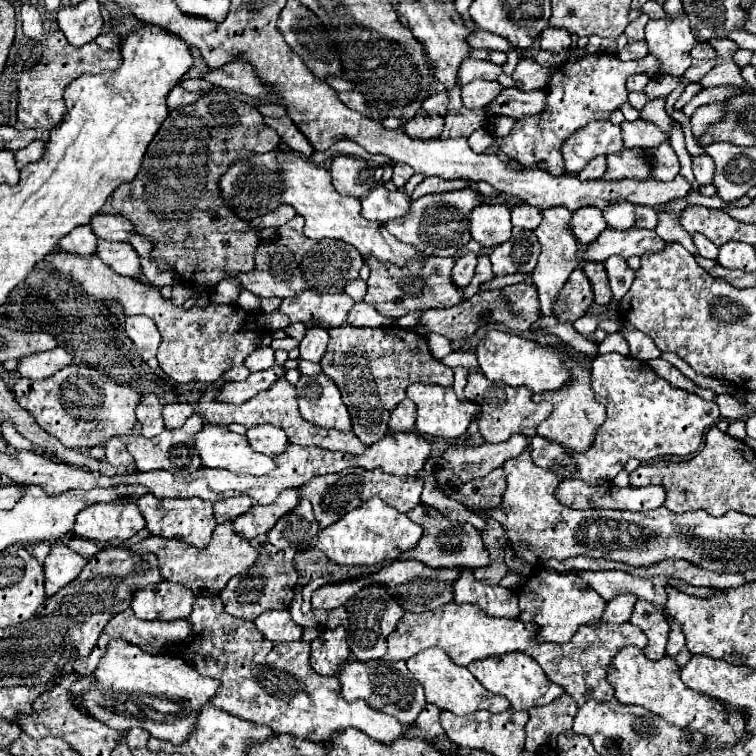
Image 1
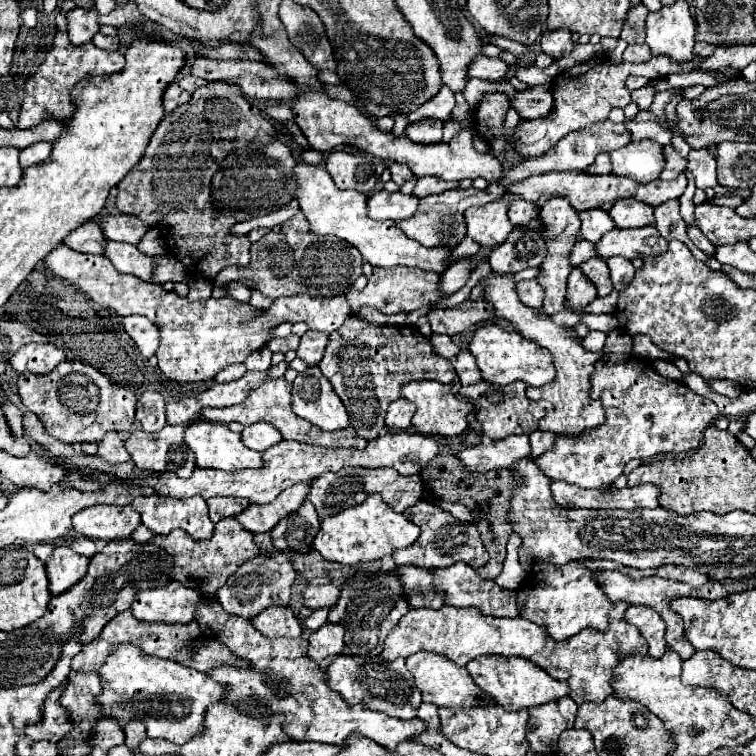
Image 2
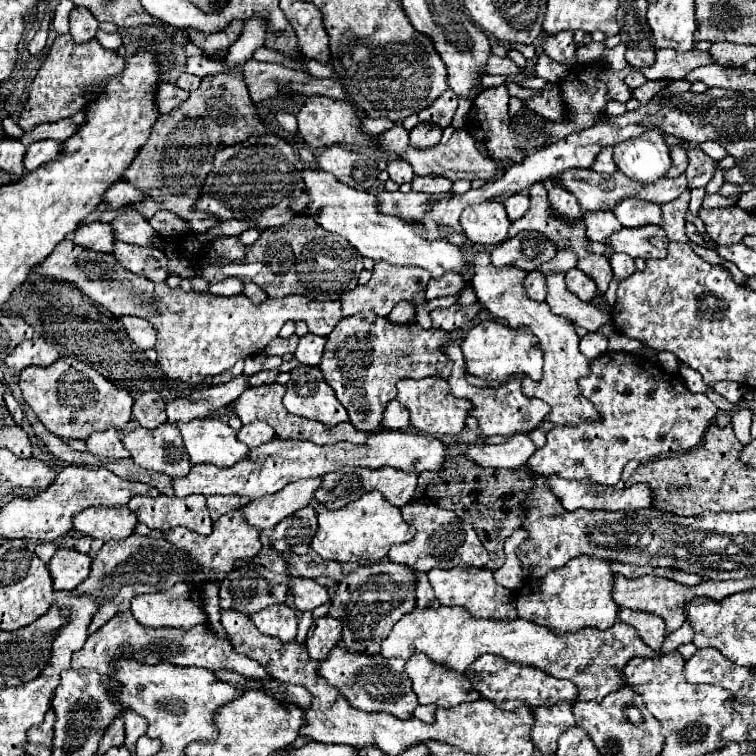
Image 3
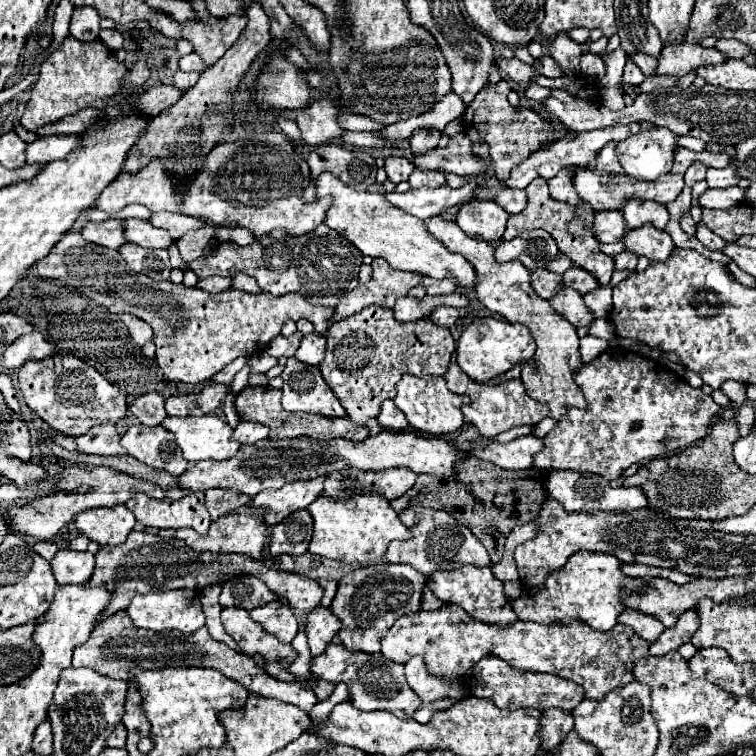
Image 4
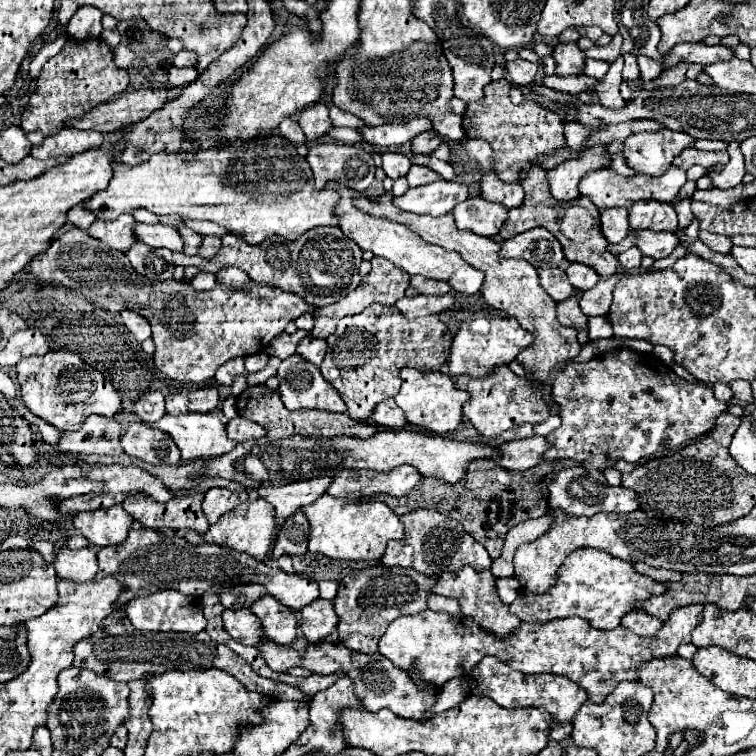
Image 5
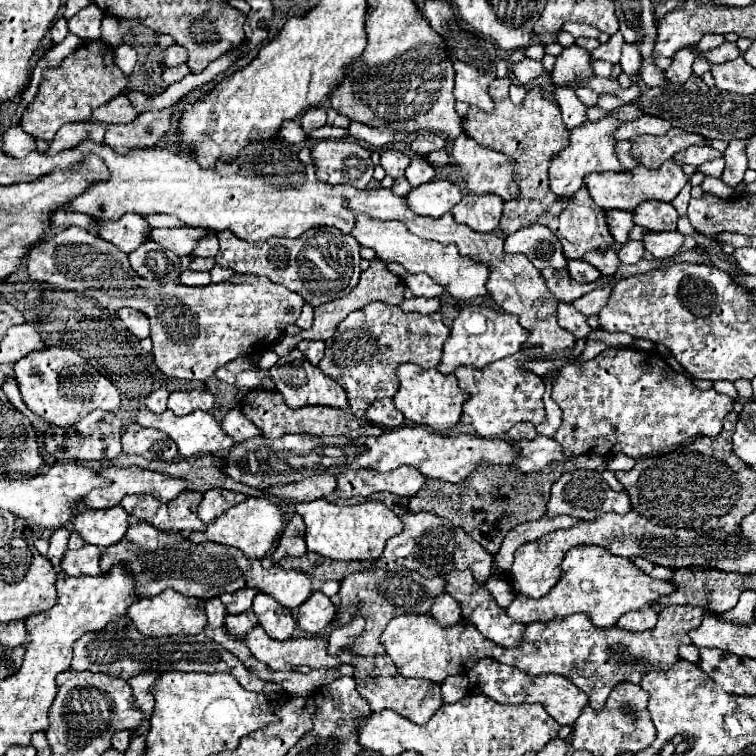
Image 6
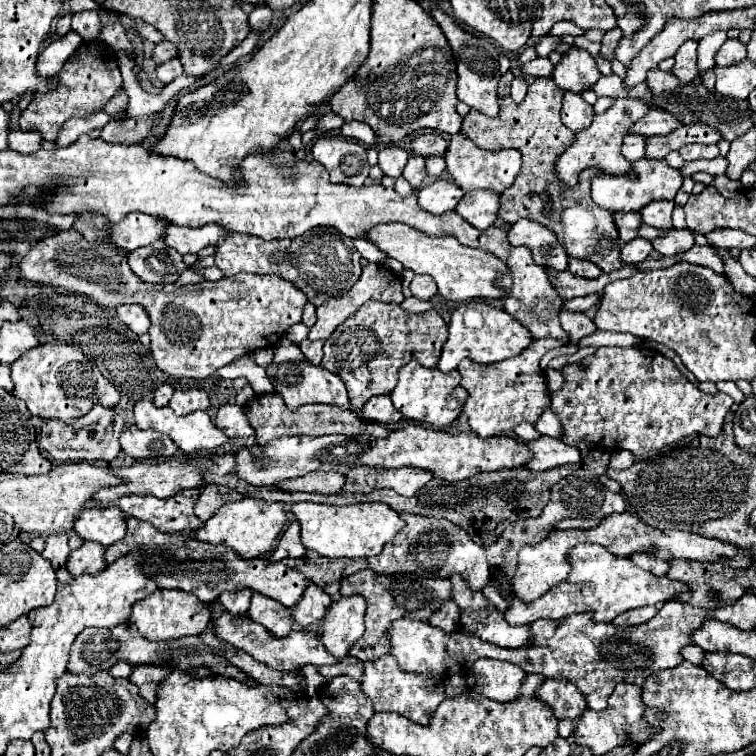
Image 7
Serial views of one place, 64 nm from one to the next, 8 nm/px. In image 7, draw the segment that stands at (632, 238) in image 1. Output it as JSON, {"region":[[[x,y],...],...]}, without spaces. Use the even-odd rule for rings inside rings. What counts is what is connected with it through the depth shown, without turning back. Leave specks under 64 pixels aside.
{"region":[[[672,228],[666,236],[652,240],[652,248],[662,256],[674,256],[690,250],[694,246],[694,238],[690,230],[676,230]]]}

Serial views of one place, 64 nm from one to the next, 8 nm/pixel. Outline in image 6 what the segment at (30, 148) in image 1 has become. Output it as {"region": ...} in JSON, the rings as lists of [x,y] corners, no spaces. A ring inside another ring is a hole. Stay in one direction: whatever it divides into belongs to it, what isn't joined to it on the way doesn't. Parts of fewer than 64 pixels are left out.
{"region":[[[70,122],[70,124],[64,124],[54,140],[48,144],[48,150],[44,154],[58,154],[62,150],[70,150],[74,146],[78,146],[82,140],[92,140],[96,144],[102,144],[104,142],[104,130],[106,126],[102,124],[90,124],[90,122]]]}

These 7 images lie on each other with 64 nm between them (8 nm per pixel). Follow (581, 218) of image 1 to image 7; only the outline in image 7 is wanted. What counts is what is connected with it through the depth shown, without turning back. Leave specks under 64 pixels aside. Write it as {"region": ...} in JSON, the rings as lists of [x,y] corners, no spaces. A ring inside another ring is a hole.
{"region":[[[614,212],[612,216],[614,216],[614,224],[618,228],[618,238],[622,242],[634,240],[638,234],[638,226],[642,224],[638,212]]]}

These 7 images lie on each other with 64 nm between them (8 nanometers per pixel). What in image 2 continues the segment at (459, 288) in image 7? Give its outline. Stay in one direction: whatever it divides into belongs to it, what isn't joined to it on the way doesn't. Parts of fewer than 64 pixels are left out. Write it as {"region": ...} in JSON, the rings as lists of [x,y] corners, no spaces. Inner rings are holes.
{"region":[[[298,160],[294,168],[294,180],[296,192],[292,194],[292,198],[298,200],[298,206],[310,224],[310,232],[318,236],[330,234],[350,242],[372,266],[418,266],[432,272],[444,270],[444,260],[450,256],[450,250],[420,246],[416,240],[402,236],[392,220],[370,220],[366,216],[366,196],[352,190],[338,190],[326,168]]]}

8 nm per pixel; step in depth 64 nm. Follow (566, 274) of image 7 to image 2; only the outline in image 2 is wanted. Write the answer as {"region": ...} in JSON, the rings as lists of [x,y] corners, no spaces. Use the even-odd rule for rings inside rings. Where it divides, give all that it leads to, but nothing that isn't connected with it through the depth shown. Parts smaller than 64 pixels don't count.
{"region":[[[534,278],[534,280],[518,282],[516,288],[518,288],[518,296],[522,298],[522,304],[526,304],[528,308],[534,308],[534,310],[540,310],[540,308],[542,308],[544,292],[542,292],[540,284],[536,282],[536,278]]]}

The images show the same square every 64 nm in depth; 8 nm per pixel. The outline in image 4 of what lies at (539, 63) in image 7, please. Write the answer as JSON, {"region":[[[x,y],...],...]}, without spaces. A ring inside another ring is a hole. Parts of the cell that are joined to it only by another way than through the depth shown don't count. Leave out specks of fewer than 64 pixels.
{"region":[[[496,58],[494,64],[498,66],[498,72],[508,76],[518,86],[528,86],[534,74],[534,68],[520,62],[518,58]]]}

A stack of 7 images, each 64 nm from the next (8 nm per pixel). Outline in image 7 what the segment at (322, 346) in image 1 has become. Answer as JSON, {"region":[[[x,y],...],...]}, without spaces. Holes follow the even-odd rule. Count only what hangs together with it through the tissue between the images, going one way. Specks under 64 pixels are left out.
{"region":[[[304,340],[304,342],[300,342],[298,346],[300,346],[302,354],[310,360],[310,364],[314,364],[314,366],[320,364],[320,360],[322,360],[322,346],[324,346],[322,340],[316,340],[316,342]]]}

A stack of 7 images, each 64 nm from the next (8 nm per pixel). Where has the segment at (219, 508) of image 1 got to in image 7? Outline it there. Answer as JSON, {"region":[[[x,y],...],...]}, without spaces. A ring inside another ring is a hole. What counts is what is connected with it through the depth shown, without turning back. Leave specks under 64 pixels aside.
{"region":[[[206,486],[202,490],[196,506],[194,506],[194,512],[202,522],[206,522],[210,516],[214,516],[214,512],[218,508],[222,508],[228,502],[242,500],[242,498],[244,498],[242,494],[238,494],[238,492],[234,492],[234,490],[226,488],[226,486]]]}

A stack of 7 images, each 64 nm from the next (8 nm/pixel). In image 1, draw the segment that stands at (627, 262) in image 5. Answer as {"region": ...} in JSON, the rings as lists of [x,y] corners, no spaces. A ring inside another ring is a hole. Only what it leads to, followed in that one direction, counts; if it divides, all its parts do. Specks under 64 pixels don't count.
{"region":[[[610,256],[606,262],[604,262],[604,268],[606,268],[606,274],[608,274],[608,280],[610,280],[610,288],[614,292],[614,300],[620,302],[622,296],[630,290],[632,286],[632,280],[634,280],[634,270],[628,268],[626,260],[622,260],[620,256]]]}

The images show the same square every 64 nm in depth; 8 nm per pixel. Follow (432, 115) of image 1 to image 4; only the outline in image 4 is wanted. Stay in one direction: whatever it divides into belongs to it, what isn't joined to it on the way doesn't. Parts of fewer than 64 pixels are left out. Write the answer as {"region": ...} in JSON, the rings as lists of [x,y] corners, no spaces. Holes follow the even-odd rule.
{"region":[[[422,128],[410,136],[410,148],[412,148],[412,152],[422,154],[422,152],[434,150],[438,146],[438,140],[440,140],[440,130]]]}

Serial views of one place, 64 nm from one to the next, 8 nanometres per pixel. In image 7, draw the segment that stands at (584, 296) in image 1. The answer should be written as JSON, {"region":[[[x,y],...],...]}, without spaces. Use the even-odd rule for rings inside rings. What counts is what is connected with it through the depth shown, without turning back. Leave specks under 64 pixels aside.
{"region":[[[570,258],[568,270],[574,276],[580,276],[580,278],[598,278],[602,274],[602,270],[598,270],[594,264],[590,264],[586,260],[580,260],[580,258]]]}

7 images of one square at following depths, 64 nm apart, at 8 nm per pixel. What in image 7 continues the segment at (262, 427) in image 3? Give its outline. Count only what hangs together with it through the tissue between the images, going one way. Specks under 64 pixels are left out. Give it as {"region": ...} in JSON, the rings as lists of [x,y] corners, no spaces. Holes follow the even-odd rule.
{"region":[[[224,404],[218,410],[216,426],[228,436],[228,438],[250,438],[254,436],[254,428],[250,428],[250,422],[244,416],[244,408],[238,404]]]}

